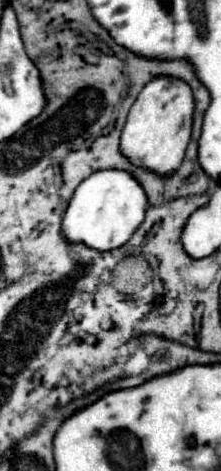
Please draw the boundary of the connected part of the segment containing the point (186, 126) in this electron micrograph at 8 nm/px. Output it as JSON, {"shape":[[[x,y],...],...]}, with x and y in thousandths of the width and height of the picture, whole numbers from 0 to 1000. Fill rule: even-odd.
{"shape":[[[697,168],[606,214],[543,291],[543,325],[615,355],[652,355],[715,372],[778,372],[805,363],[869,282],[878,206],[860,185],[814,168]]]}

